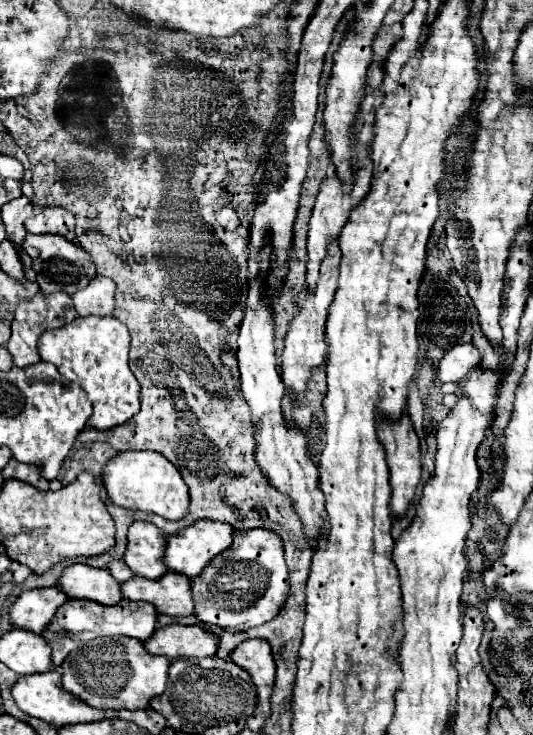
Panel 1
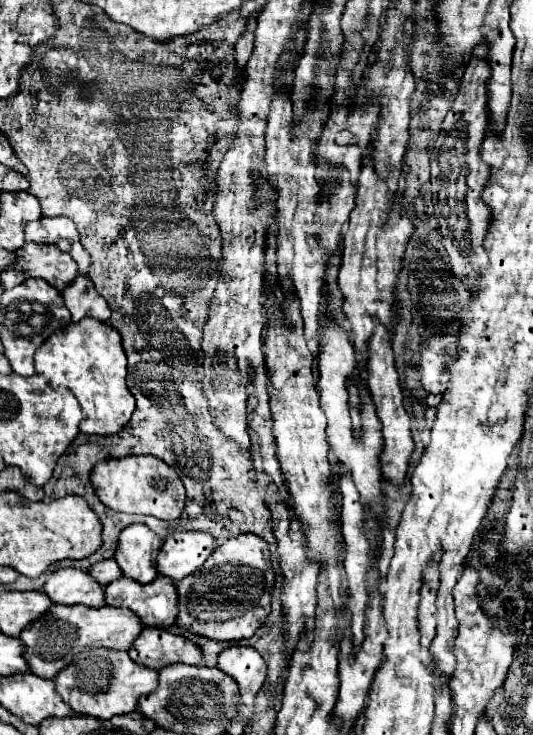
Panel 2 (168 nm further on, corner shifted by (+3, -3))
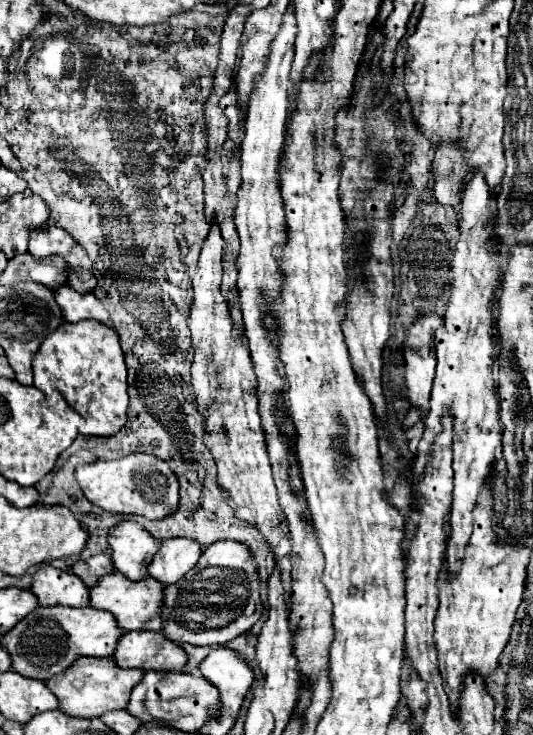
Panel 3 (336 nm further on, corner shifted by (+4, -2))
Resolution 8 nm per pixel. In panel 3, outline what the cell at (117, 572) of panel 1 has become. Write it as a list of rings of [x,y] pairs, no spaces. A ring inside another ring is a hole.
[[[96,554],[88,560],[78,560],[72,564],[72,572],[78,574],[86,586],[94,586],[102,576],[114,572],[114,564],[110,554]]]

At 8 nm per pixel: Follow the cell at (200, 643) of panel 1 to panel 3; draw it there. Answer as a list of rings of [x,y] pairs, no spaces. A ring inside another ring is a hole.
[[[150,630],[124,632],[118,642],[118,650],[112,658],[120,668],[162,672],[180,672],[188,662],[188,654],[182,646],[170,642],[162,632]]]

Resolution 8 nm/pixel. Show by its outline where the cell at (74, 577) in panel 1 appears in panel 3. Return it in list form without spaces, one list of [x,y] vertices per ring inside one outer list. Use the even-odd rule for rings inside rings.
[[[42,566],[36,576],[34,584],[30,588],[40,606],[72,606],[72,608],[84,608],[90,604],[90,590],[88,586],[72,572],[62,572],[52,566]]]

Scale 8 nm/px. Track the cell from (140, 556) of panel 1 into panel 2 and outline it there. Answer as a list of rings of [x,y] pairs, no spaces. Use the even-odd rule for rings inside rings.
[[[133,523],[119,535],[115,561],[125,577],[135,579],[137,583],[151,583],[157,577],[155,559],[161,545],[163,541],[147,525]]]

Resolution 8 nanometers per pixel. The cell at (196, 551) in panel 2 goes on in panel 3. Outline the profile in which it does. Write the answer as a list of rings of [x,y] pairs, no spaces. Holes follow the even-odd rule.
[[[192,538],[162,540],[156,556],[148,566],[148,574],[162,584],[178,582],[188,570],[192,570],[202,556],[202,546]]]

